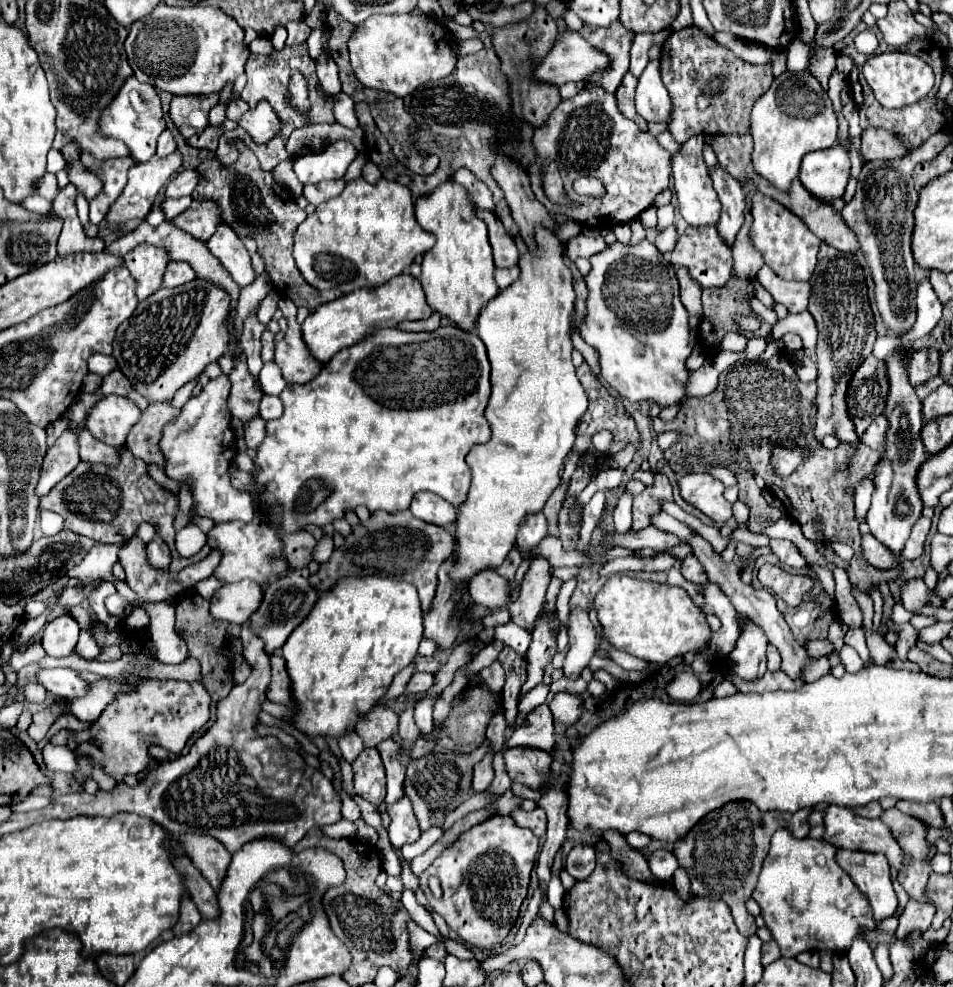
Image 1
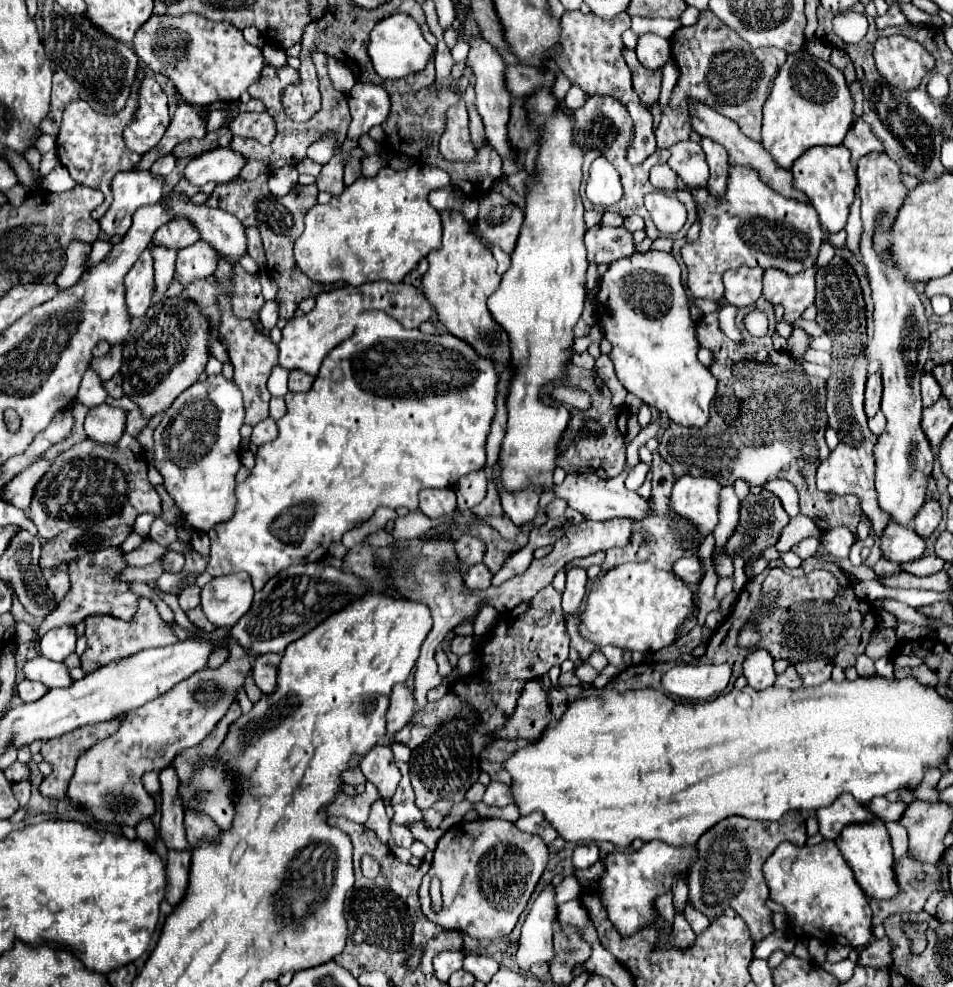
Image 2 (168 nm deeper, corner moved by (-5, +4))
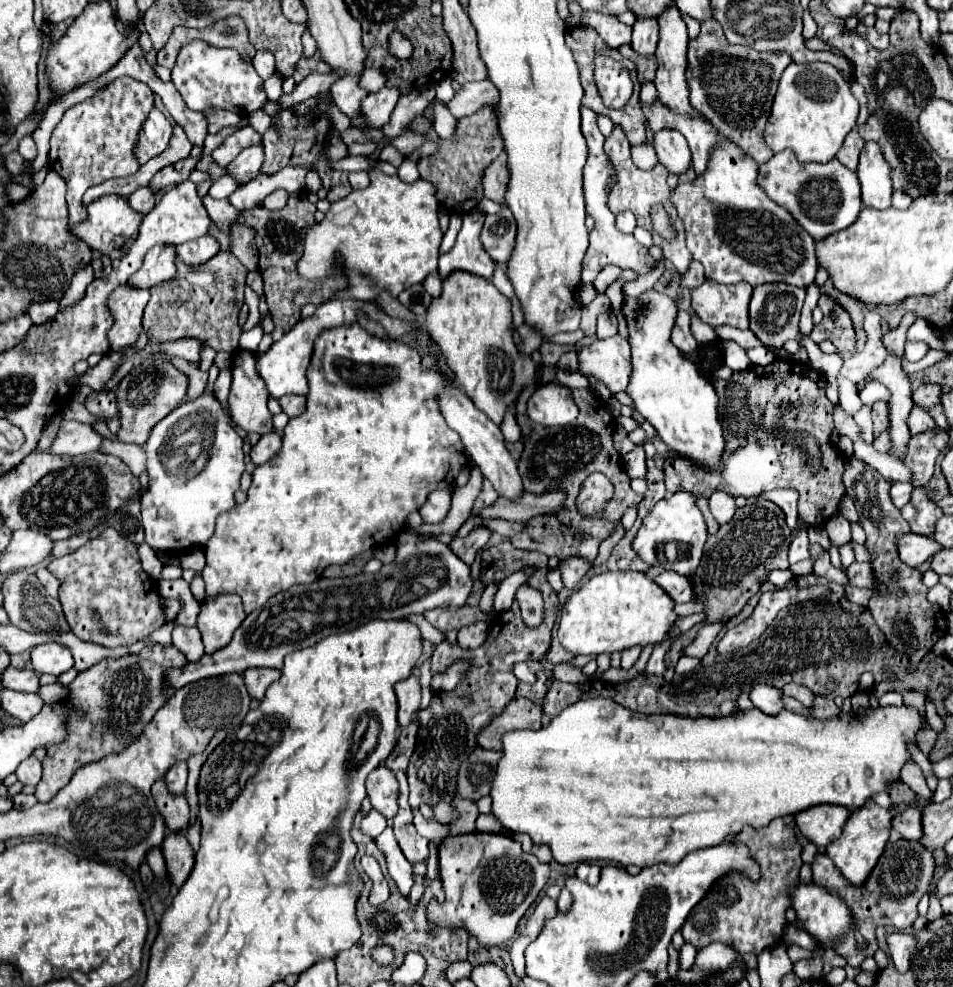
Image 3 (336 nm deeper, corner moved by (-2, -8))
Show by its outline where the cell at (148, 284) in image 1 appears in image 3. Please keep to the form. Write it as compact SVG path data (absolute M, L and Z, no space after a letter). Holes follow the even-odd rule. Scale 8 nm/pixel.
M128 286L116 288L106 306L114 318L112 330L108 332L110 350L120 352L136 344L142 332L142 312L148 302L148 290L128 290Z

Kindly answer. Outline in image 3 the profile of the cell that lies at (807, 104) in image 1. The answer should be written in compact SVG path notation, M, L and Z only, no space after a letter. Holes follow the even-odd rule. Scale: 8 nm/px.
M792 62L780 78L778 92L772 104L772 114L764 130L764 140L774 152L782 152L786 148L794 150L800 162L828 162L840 150L846 134L856 126L858 110L860 106L854 94L850 92L850 84L842 78L842 74L834 66L824 64L824 62L810 62L810 64Z

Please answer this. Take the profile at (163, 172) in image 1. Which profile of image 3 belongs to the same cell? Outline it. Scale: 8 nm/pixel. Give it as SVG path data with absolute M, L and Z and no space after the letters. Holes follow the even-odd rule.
M104 196L104 198L98 198L96 202L92 202L92 206L86 208L88 210L88 218L84 222L78 222L74 226L70 226L70 234L76 236L78 240L86 242L92 250L98 250L100 254L104 256L110 256L112 260L114 258L122 258L132 242L136 240L136 230L140 228L140 222L142 222L142 216L136 214L130 206L128 206L128 200L124 198L116 198L116 196Z

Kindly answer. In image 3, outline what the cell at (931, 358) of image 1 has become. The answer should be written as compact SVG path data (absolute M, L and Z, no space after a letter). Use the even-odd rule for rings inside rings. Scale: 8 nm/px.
M916 406L912 410L912 414L908 416L908 428L910 428L910 434L920 434L920 432L928 432L928 430L936 428L936 424L926 414L926 410L918 410L918 406Z

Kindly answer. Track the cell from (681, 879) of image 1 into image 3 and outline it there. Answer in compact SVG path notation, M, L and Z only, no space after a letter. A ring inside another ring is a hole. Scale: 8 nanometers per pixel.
M684 944L682 950L680 950L680 970L688 970L688 968L692 968L694 958L696 958L696 948Z

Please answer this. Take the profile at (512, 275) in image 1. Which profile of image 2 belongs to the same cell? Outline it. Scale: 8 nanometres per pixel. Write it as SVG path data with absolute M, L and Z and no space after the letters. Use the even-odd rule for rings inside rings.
M491 246L491 250L493 250L493 254L495 254L497 262L499 262L499 266L497 266L497 274L503 276L503 274L509 270L509 266L511 266L511 256L505 254L503 250L499 250L497 246Z

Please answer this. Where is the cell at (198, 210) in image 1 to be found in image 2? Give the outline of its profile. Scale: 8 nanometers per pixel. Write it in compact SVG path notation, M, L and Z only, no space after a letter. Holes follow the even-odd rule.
M173 218L173 220L169 220L153 236L155 244L171 246L175 250L187 248L187 246L191 246L191 244L195 244L199 240L201 240L199 230L187 218Z

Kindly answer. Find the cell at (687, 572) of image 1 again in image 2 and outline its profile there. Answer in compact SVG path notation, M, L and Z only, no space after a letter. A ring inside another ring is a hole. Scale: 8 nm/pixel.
M685 554L681 556L675 566L673 566L673 572L685 582L685 584L699 584L701 580L701 564L699 564L699 558L695 554Z

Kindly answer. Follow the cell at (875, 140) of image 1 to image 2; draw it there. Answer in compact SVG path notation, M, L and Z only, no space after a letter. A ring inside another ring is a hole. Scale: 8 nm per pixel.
M857 120L853 124L853 128L847 132L843 144L849 148L853 160L859 160L871 152L883 152L883 144L875 138L875 134L871 132L871 126L867 126L867 122L863 122L863 120Z

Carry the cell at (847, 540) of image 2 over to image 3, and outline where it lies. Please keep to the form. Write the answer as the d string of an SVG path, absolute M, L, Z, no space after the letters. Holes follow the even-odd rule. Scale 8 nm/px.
M836 512L828 522L826 522L826 532L830 536L830 540L836 544L836 546L842 546L842 544L848 544L852 534L850 534L850 522L840 514Z

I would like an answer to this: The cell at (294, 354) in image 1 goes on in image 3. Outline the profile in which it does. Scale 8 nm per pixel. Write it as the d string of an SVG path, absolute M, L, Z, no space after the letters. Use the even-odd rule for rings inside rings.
M290 394L290 396L280 398L280 406L282 406L282 410L284 410L290 418L294 418L294 416L300 416L300 414L306 410L306 398L304 398L304 396L294 396L294 394Z

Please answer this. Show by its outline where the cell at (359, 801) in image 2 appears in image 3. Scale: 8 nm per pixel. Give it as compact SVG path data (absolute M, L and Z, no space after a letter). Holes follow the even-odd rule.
M372 810L366 818L362 818L362 834L376 838L382 830L386 828L386 818L382 814L378 814L376 810Z

